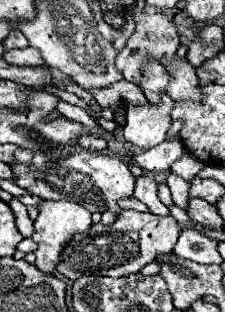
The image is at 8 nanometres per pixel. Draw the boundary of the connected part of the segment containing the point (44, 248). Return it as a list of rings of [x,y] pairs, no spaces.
[[[42,201],[38,205],[38,217],[34,221],[36,233],[34,241],[38,243],[36,267],[44,273],[52,273],[58,265],[58,255],[62,247],[78,231],[90,227],[90,211],[74,201]]]

